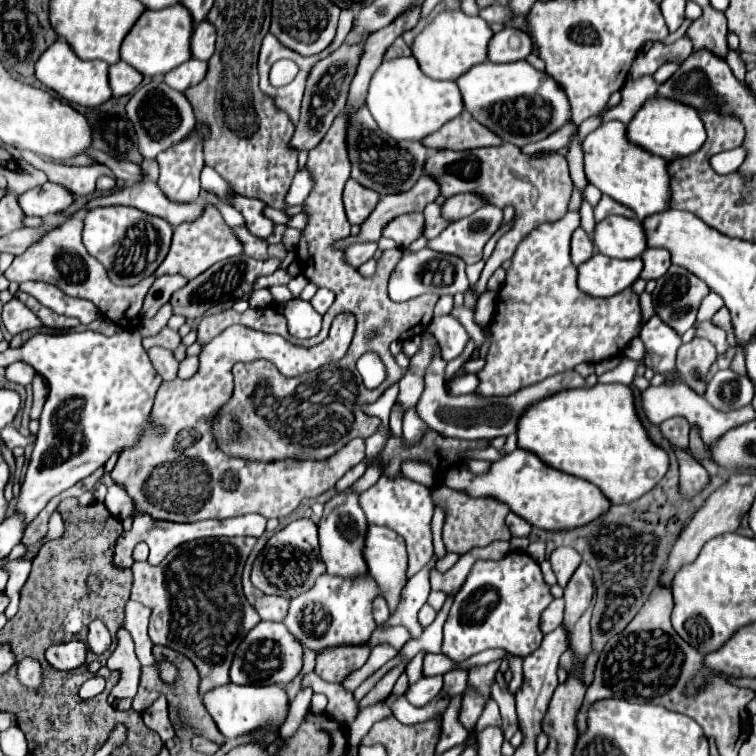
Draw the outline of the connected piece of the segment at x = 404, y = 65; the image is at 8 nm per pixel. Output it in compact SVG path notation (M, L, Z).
M412 56L392 58L378 66L370 82L366 106L378 126L394 140L422 140L464 110L458 86L454 82L438 82L428 78Z

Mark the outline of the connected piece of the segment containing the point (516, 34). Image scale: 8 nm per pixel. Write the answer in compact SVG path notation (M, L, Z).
M504 28L496 32L488 44L488 60L490 62L516 62L524 60L532 52L530 36L516 30Z

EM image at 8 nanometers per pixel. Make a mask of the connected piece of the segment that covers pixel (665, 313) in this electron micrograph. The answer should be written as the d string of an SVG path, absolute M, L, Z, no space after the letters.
M670 266L668 272L656 280L652 292L654 312L682 336L696 322L700 300L708 292L710 288L698 276L690 274L686 268Z

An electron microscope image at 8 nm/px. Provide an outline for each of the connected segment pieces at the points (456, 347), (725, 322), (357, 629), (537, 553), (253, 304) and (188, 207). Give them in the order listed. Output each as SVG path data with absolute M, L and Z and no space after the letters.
M436 316L428 328L438 338L442 346L442 360L446 362L458 358L470 340L464 326L452 316Z
M724 306L724 308L720 308L720 310L714 314L712 322L714 322L718 328L724 328L724 330L728 332L728 342L730 342L730 346L734 346L734 334L732 334L730 314L728 314L728 308L726 308L726 306Z
M322 574L310 592L304 592L302 596L290 600L284 626L312 650L340 644L364 644L370 640L376 628L376 622L372 618L372 602L376 596L382 596L382 590L370 574L354 578L334 578L330 574Z
M531 542L526 553L536 562L541 563L546 559L546 544L544 542Z
M254 290L248 298L250 308L266 308L266 306L274 306L274 298L270 294L270 290Z
M136 182L108 196L92 198L86 204L86 210L94 210L98 206L134 206L146 214L168 220L172 226L178 226L186 220L196 220L202 214L202 202L174 204L166 200L166 194L158 188L156 182Z

